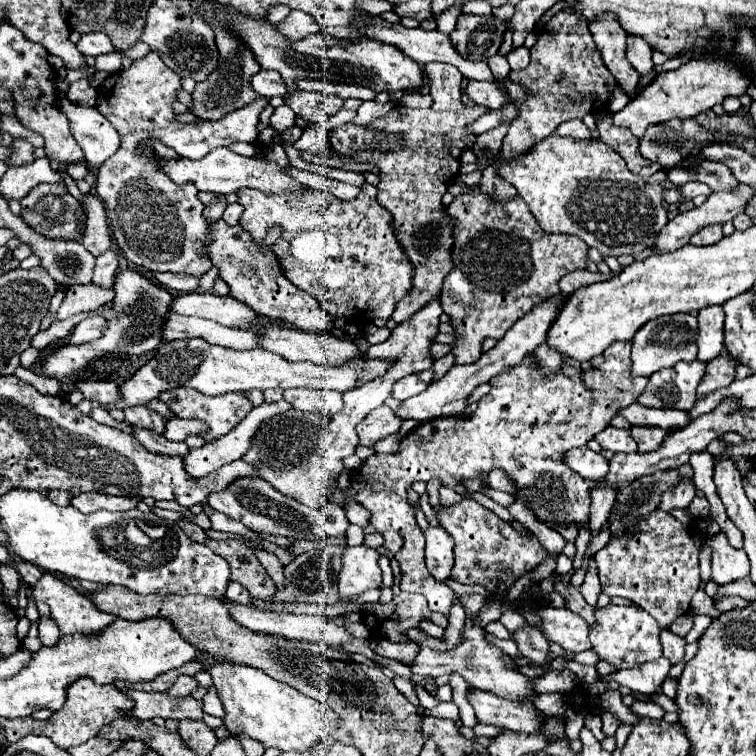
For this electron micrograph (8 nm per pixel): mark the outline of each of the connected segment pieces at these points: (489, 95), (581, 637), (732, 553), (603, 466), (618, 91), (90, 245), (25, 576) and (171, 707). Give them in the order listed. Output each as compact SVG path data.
M488 82L468 84L466 94L470 96L470 100L474 104L486 106L490 110L498 110L498 108L502 108L506 104L506 94L496 84L488 84Z
M534 606L534 610L544 620L542 634L548 640L552 640L552 642L560 644L564 650L572 650L572 652L582 652L582 650L592 648L592 644L588 640L586 624L574 612L568 612L566 608L552 608L552 606L542 606L542 608Z
M720 532L708 540L712 546L712 580L718 586L742 580L750 572L748 556L728 544L726 536Z
M588 446L568 450L562 456L562 462L584 480L596 480L596 476L604 476L604 472L608 472L608 460L602 454L592 452Z
M618 85L614 88L612 95L611 102L608 103L608 110L616 113L626 106L629 99Z
M86 194L84 206L88 210L84 244L86 244L86 250L90 254L100 256L112 246L112 234L110 234L108 218L106 218L106 212L104 212L104 202L100 198L96 198L94 194Z
M18 562L16 570L18 570L18 574L22 576L22 580L24 580L26 584L30 584L30 586L34 586L36 580L42 576L42 570L36 568L36 566L32 566L32 564L28 564L28 562Z
M124 690L128 696L134 698L136 706L132 712L126 712L126 716L136 716L138 720L150 720L154 716L162 718L190 718L190 720L202 720L204 712L202 700L194 700L192 696L184 698L172 698L168 694L160 692L138 692L138 690Z

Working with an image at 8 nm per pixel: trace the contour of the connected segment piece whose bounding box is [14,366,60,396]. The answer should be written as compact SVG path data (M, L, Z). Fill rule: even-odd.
M22 366L16 368L14 376L18 376L20 380L24 380L24 382L28 382L28 384L32 384L40 394L56 396L56 394L60 392L60 382L58 382L58 380L54 380L54 378L46 378L46 376L38 376L38 374L34 374L34 372L22 368Z

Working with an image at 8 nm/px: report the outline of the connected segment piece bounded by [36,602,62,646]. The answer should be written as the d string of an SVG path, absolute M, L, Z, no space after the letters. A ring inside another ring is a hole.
M36 604L38 612L40 612L40 623L38 626L39 639L42 640L44 646L54 646L62 637L57 624L50 618L50 610L46 604Z

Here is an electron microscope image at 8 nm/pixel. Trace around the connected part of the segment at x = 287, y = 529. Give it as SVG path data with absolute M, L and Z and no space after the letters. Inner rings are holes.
M236 478L226 486L222 492L212 492L206 502L226 516L242 522L246 528L254 532L264 534L278 534L278 536L292 536L298 540L324 540L330 536L342 536L348 528L346 510L340 508L336 502L328 502L324 508L304 508L302 504L296 504L296 500L284 498L280 492L276 492L268 482L262 478Z

